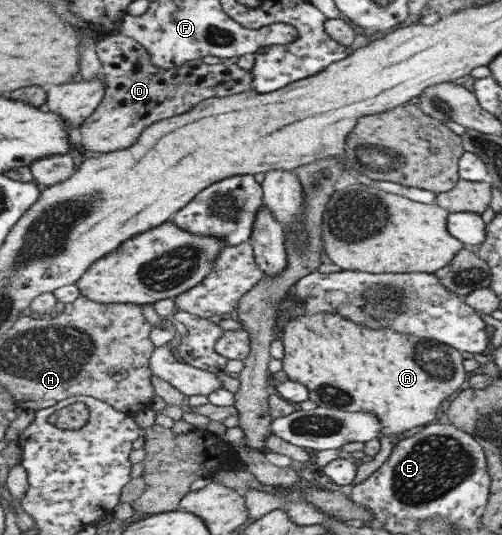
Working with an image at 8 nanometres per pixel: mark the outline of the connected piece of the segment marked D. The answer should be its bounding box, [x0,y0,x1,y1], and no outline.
[77,32,254,154]

